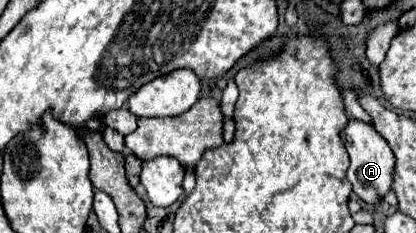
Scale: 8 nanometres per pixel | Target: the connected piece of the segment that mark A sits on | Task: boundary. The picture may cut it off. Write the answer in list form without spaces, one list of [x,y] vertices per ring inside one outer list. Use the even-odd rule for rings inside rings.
[[[349,120],[349,124],[343,130],[343,138],[345,138],[349,158],[351,158],[347,178],[353,184],[353,192],[361,200],[365,200],[367,204],[375,206],[391,190],[393,170],[395,170],[395,156],[393,156],[389,144],[385,142],[385,138],[373,126],[369,126],[361,120]]]

